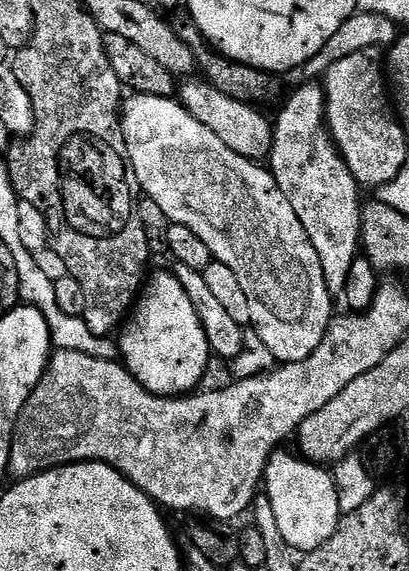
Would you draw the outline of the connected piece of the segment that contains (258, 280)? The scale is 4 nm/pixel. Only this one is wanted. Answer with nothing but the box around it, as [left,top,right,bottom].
[120,93,335,364]

